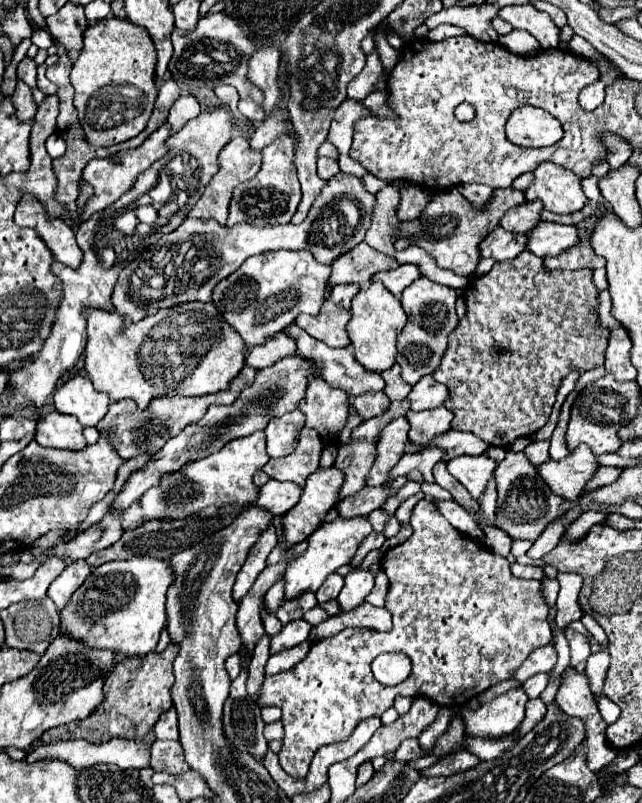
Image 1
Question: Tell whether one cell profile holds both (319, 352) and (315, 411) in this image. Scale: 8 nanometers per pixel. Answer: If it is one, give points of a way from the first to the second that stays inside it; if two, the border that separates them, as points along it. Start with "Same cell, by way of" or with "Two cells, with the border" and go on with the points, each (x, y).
Two cells, with the border (320, 377), (321, 379), (324, 379), (328, 384), (330, 384), (330, 386), (345, 390), (351, 397)

